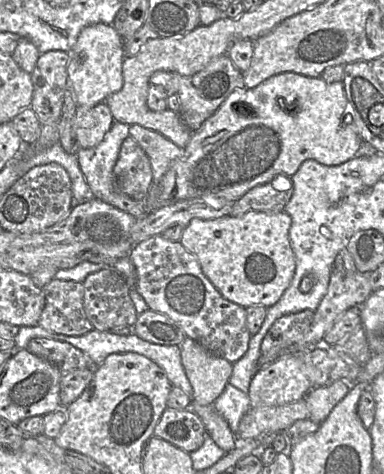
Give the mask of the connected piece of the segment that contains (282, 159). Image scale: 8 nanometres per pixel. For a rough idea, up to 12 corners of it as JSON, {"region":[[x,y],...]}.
{"region":[[343,81],[235,89],[144,200],[233,203],[354,158]]}

